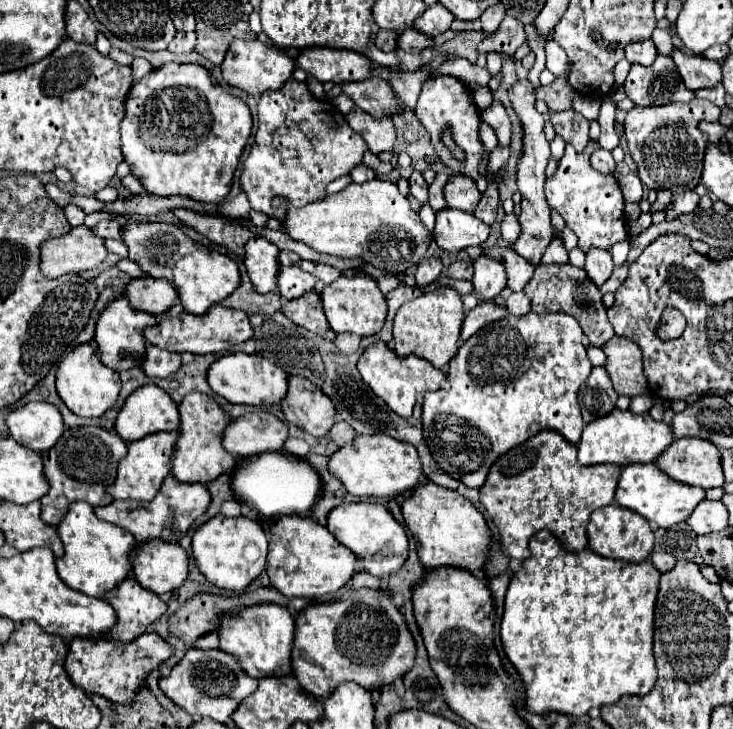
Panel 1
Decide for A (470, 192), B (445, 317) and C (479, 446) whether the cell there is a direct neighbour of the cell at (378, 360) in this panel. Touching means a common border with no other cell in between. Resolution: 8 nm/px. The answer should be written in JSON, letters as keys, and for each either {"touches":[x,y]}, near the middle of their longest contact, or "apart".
{"A":"apart","B":{"touches":[414,356]},"C":{"touches":[435,390]}}

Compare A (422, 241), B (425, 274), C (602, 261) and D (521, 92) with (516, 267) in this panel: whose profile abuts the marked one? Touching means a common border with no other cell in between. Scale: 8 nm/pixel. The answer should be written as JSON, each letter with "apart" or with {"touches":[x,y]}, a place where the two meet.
{"A":"apart","B":"apart","C":"apart","D":{"touches":[524,258]}}

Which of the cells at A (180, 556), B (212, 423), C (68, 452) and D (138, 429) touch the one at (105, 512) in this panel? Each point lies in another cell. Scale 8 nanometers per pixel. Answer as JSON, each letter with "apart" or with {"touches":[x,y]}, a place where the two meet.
{"A":{"touches":[158,539]},"B":{"touches":[187,481]},"C":{"touches":[104,505]},"D":"apart"}

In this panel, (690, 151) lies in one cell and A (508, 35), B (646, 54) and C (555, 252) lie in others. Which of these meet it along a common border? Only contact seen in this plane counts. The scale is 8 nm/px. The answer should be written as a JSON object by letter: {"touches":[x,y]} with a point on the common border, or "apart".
{"A":"apart","B":"apart","C":"apart"}

